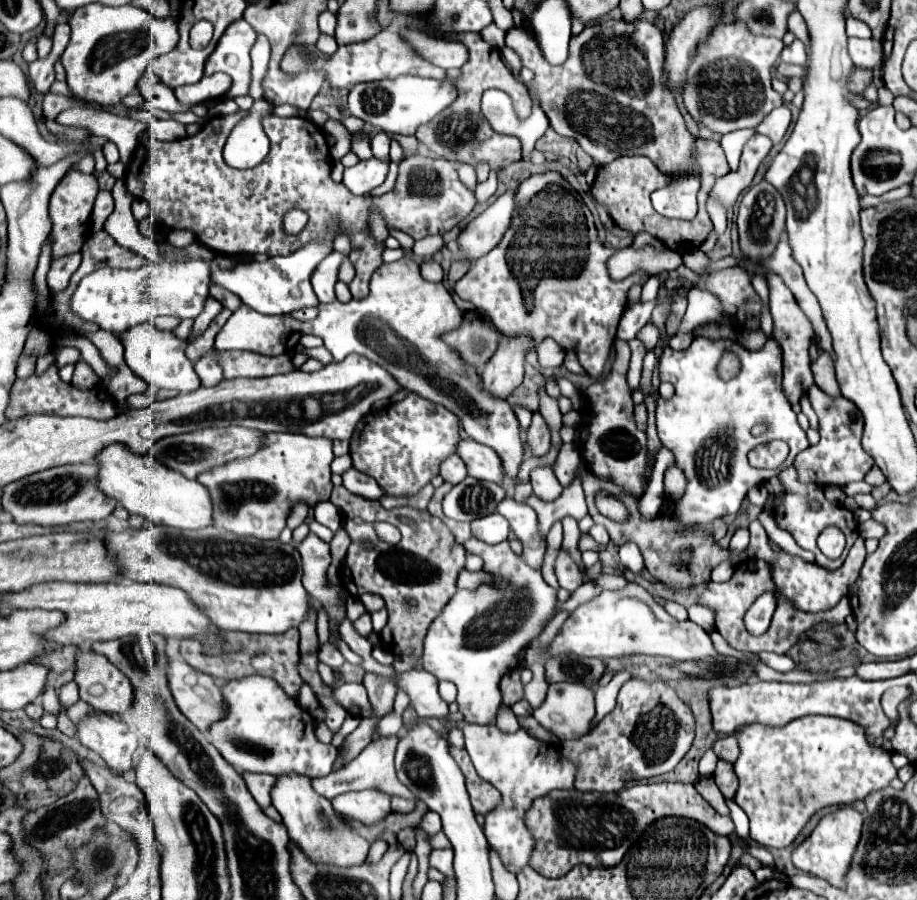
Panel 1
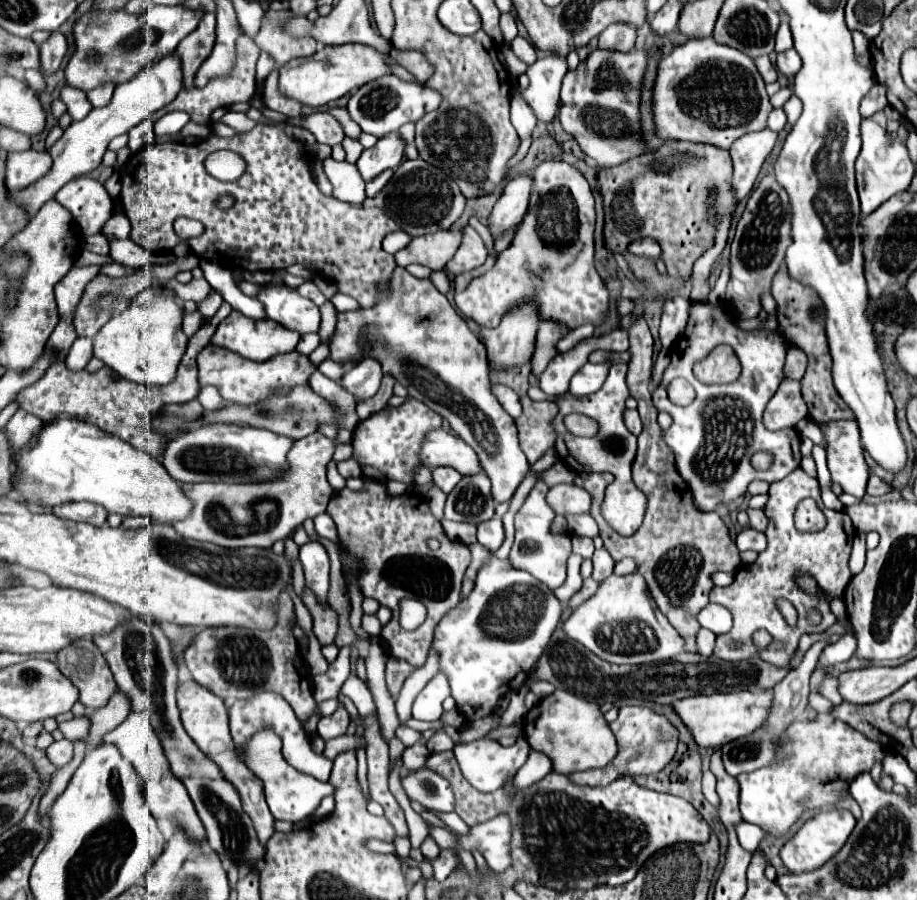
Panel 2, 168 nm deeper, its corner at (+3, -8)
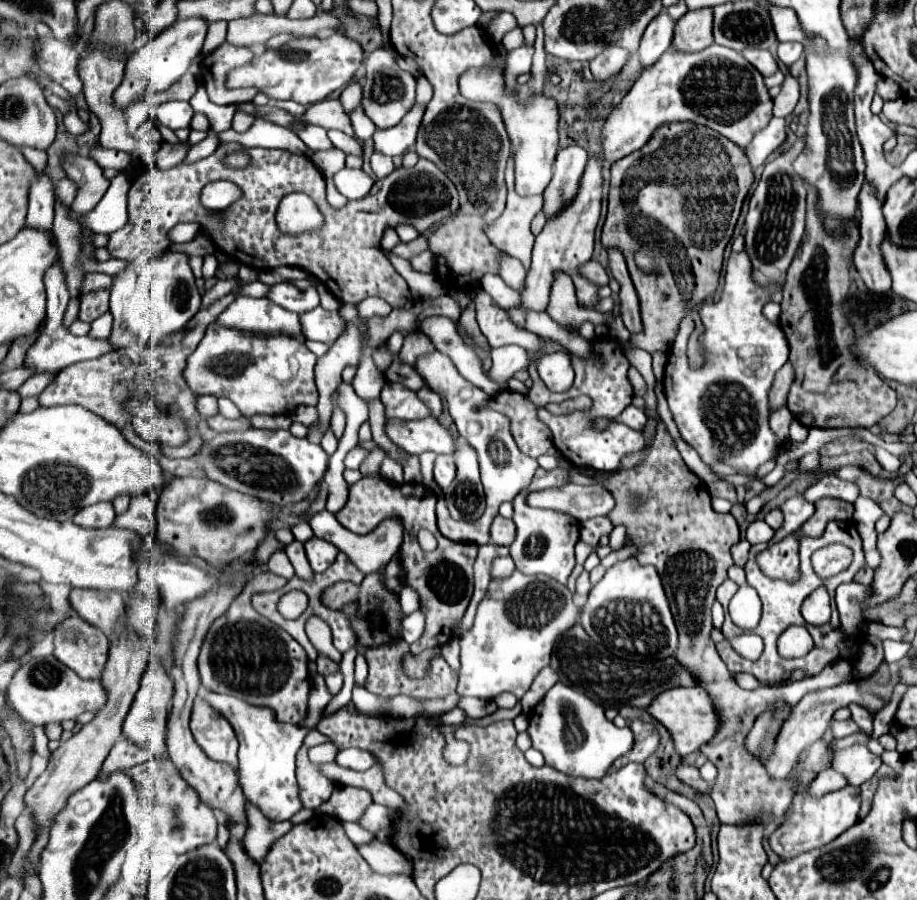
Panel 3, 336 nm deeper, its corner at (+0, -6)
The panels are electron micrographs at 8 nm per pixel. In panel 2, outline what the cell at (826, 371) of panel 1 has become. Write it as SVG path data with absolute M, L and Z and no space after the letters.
M781 269L775 275L771 291L773 291L773 297L777 301L777 321L779 321L779 327L809 357L807 373L801 379L803 399L805 399L805 403L809 407L809 419L813 419L815 423L853 419L853 411L839 397L839 393L835 391L833 381L831 381L831 355L829 355L827 337L825 337L825 311L823 311L821 301L817 299L817 295L813 291L809 291L801 283L789 279L785 269Z

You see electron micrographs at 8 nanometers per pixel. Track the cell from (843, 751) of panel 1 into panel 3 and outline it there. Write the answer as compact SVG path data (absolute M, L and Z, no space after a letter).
M848 719L848 721L832 721L830 727L832 727L836 739L842 739L846 735L852 735L852 733L860 733L862 731L852 719Z

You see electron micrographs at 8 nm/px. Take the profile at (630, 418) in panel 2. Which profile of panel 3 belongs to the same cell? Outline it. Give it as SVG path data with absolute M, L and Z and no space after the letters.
M628 405L620 415L618 415L618 421L636 429L636 431L642 431L644 425L646 425L646 415L642 409L636 409L634 405Z

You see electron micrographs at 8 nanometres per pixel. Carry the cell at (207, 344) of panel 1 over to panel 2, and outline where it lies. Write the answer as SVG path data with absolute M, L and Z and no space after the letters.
M223 303L215 317L211 317L207 323L201 325L201 329L189 339L187 351L179 363L177 379L171 385L165 387L149 387L149 385L137 385L133 381L125 381L113 369L103 367L97 373L77 371L71 373L65 365L51 365L47 373L41 375L33 385L21 389L15 397L15 403L19 409L25 409L33 415L37 415L43 421L55 421L57 417L73 417L73 419L85 419L93 425L99 425L101 431L119 437L125 443L131 443L133 447L149 453L151 457L159 457L165 451L165 445L171 437L163 437L155 431L151 431L151 417L159 413L159 409L165 403L185 403L197 397L199 393L199 381L197 381L197 353L205 349L205 345L211 343L213 333L217 331L219 323L231 313L231 305Z

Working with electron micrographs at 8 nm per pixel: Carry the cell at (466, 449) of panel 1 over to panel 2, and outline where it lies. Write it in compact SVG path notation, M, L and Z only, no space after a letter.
M439 429L431 431L421 447L421 459L425 465L433 467L453 467L461 475L477 475L483 473L477 453L459 437Z

